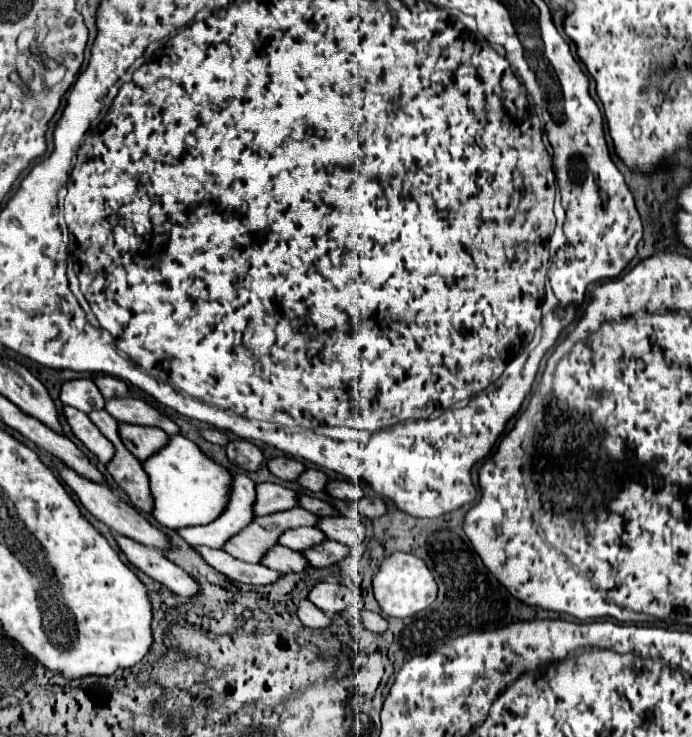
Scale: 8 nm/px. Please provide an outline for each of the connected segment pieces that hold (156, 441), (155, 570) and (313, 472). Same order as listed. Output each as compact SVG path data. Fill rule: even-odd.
M119 424L119 434L125 442L125 446L139 458L147 460L161 446L169 442L169 434L163 432L161 428L147 428L147 426L135 426L135 424Z
M115 536L119 542L119 548L127 554L127 558L145 574L167 586L173 594L183 598L193 598L199 594L199 584L179 566L175 566L171 560L165 558L165 554L157 548L139 544L125 536Z
M309 468L299 476L299 484L311 492L325 490L325 482L329 482L329 476L317 468Z

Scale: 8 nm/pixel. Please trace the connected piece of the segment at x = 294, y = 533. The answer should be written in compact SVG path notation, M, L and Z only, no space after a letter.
M291 528L279 538L279 544L301 552L301 550L309 550L325 540L327 540L325 534L321 534L321 530L317 530L317 528Z

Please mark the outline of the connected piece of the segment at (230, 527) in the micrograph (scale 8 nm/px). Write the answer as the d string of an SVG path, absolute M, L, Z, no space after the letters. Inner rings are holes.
M235 474L233 478L233 492L231 492L231 502L227 504L227 510L213 520L211 524L205 526L189 526L185 530L179 530L179 534L195 546L209 546L209 548L223 548L225 542L233 536L239 534L249 522L253 522L255 514L253 514L253 502L257 500L257 492L255 492L255 482L251 478L247 478L245 474Z

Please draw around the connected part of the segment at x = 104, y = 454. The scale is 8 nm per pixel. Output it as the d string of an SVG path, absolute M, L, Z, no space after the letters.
M65 406L65 416L67 416L67 422L73 430L73 434L103 462L111 462L115 450L113 450L113 444L101 434L101 430L97 430L97 426L93 426L93 422L89 420L89 416L77 408L71 408L71 406Z

